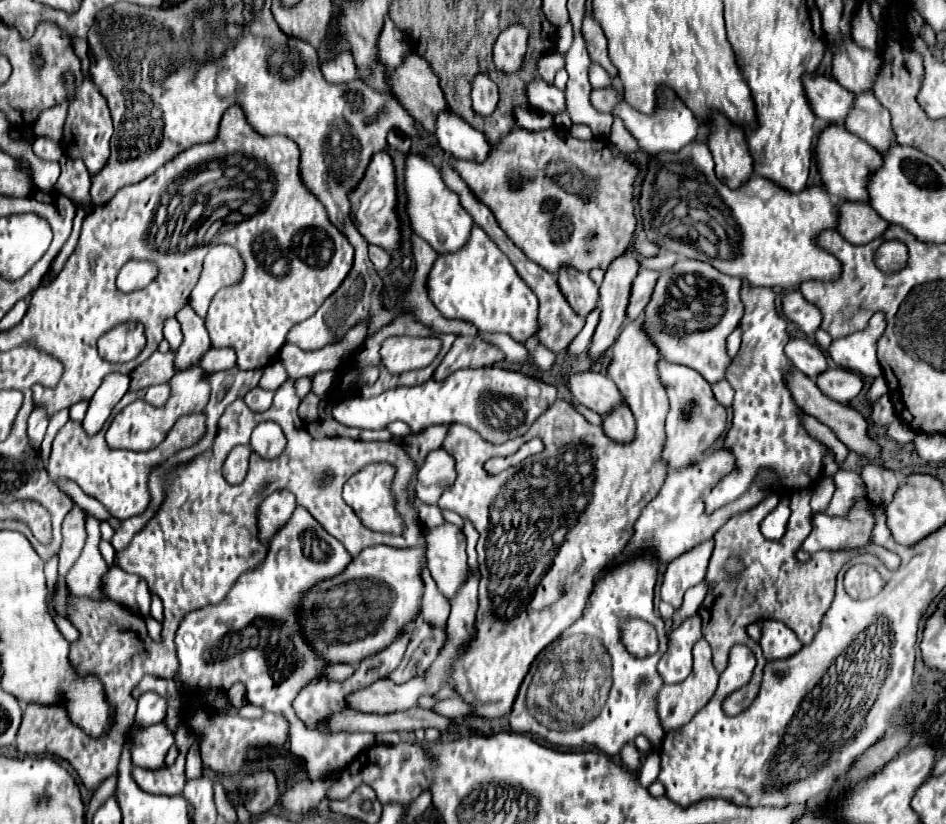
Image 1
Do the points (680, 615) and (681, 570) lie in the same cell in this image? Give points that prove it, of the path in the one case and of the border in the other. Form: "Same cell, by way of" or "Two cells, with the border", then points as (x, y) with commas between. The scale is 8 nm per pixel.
Two cells, with the border (675, 610), (678, 610), (682, 606), (683, 598), (686, 594), (686, 591), (689, 588), (694, 588), (696, 585), (703, 583), (705, 580)

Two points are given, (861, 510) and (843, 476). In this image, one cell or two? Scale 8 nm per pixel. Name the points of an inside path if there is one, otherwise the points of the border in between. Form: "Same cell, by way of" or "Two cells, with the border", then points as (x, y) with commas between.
Two cells, with the border (825, 512), (831, 516), (844, 516), (850, 510), (850, 507), (853, 505), (853, 502), (855, 500), (861, 498), (867, 499)

